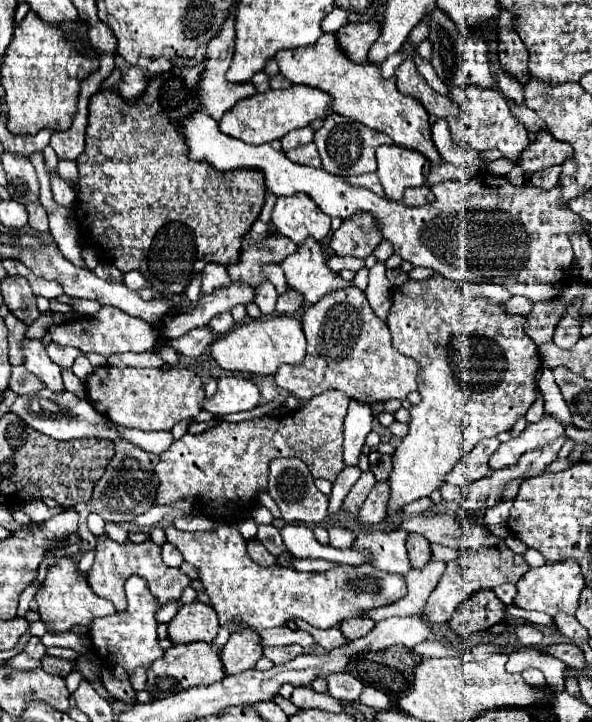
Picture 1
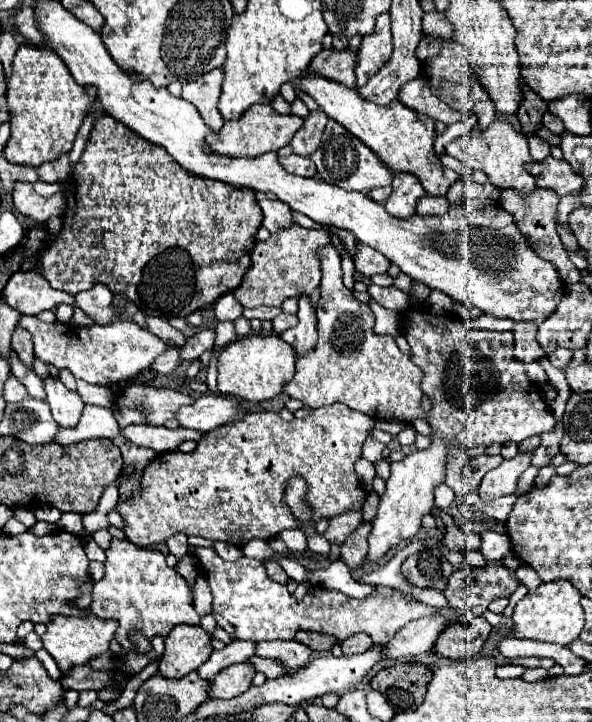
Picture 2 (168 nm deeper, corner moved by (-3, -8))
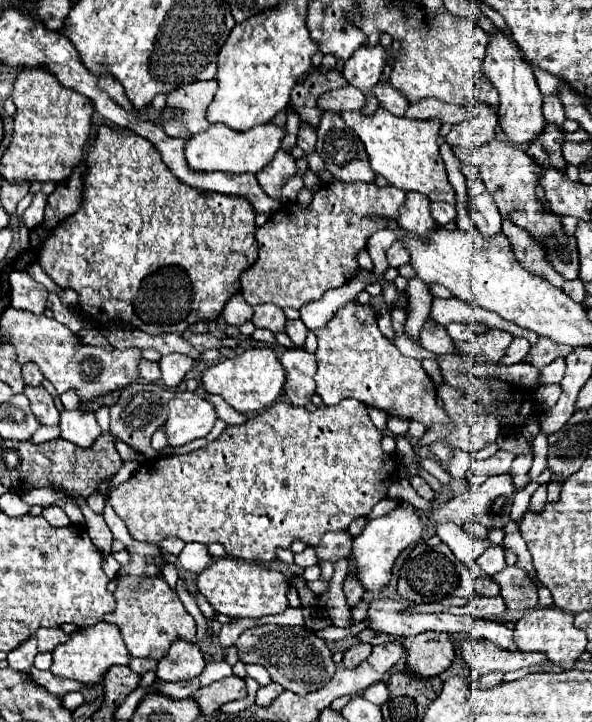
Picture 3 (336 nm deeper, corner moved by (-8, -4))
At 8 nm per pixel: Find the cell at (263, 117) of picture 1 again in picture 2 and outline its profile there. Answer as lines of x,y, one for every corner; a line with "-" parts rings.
254,106
254,110
250,110
250,114
246,114
246,118
240,118
238,122
224,122
222,130
206,136
206,144
208,144
210,152
214,152
218,156
258,158
266,152
278,152
282,146
290,144
292,136
302,126
302,122
304,120
294,114
282,116
282,114
274,112
272,106

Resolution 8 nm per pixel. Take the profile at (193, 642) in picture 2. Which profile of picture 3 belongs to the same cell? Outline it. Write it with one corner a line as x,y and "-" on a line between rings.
175,640
167,656
159,660
155,674
163,682
179,682
179,680
189,680
199,676
203,668
205,668
205,658
199,644

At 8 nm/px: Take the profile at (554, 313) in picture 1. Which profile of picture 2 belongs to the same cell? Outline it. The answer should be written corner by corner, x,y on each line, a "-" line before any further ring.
518,322
514,324
514,358
520,362
536,362
540,356
544,356
542,348
536,342
536,326
534,322

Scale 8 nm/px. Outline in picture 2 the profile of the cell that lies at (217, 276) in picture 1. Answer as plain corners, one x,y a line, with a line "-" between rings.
224,294
222,298
218,298
218,302
214,304
214,312
216,312
216,320
230,320
234,322
236,318
242,316
244,308
240,306
240,302
234,298
234,294

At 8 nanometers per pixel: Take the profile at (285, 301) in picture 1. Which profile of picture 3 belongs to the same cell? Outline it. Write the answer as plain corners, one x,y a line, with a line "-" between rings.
287,320
287,334
297,346
301,346
307,336
307,326
301,320

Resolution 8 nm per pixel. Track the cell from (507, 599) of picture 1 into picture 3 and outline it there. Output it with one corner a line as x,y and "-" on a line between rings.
477,596
473,600
469,600
463,608
459,608
459,614
469,614
473,618
487,618
487,616
499,616
505,612
505,600
501,596

